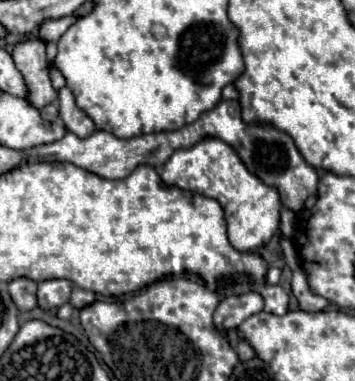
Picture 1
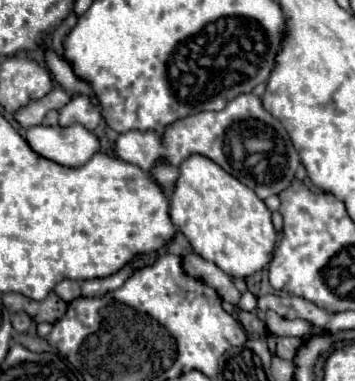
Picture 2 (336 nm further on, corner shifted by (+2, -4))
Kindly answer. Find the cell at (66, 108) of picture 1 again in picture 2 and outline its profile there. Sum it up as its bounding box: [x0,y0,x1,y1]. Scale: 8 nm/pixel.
[60,95,102,131]

